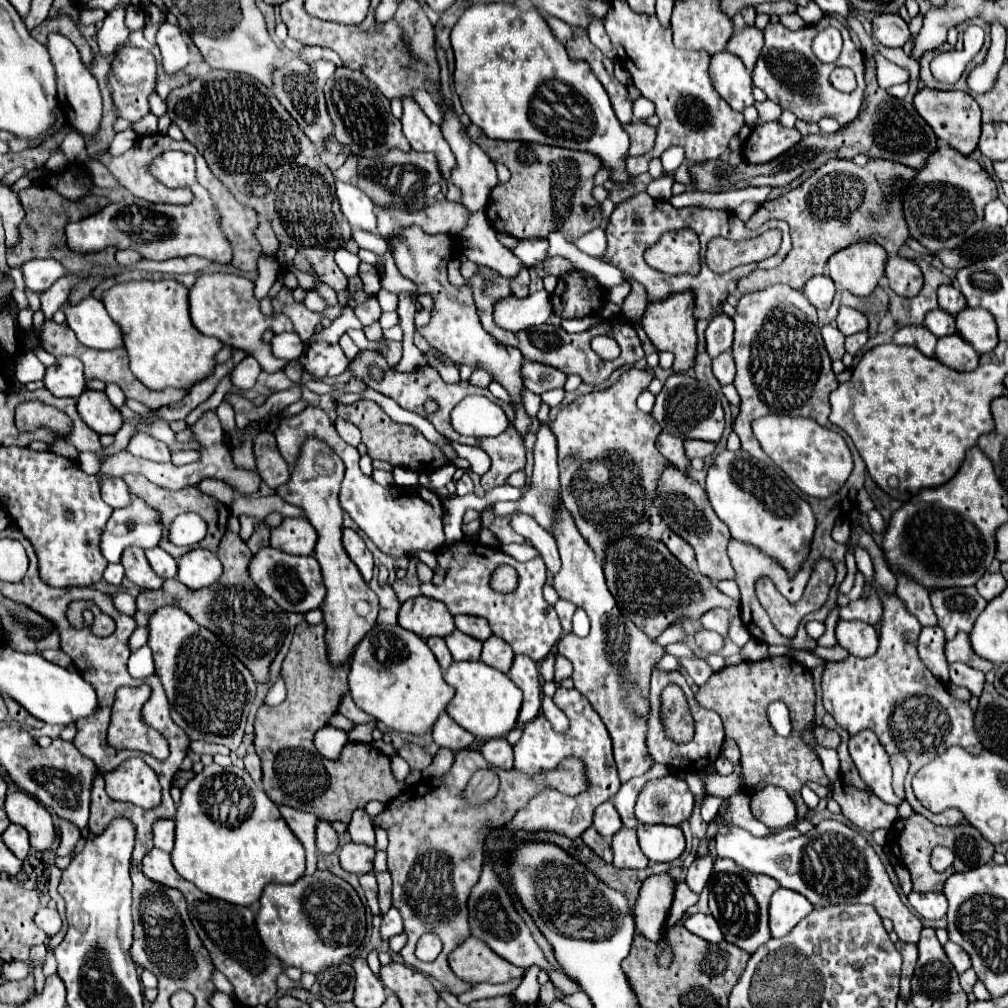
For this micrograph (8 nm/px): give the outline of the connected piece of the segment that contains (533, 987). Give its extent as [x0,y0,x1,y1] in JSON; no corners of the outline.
[513,965,541,1005]

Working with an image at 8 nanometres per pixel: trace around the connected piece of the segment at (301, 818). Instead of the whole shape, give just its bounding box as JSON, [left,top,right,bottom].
[277,806,317,876]

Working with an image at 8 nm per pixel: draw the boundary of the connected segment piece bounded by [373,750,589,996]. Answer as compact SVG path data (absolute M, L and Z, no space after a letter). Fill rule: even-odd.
M459 750L455 754L451 770L445 772L443 778L425 778L419 784L409 786L405 794L389 802L387 808L373 818L373 824L387 830L389 836L387 866L393 878L393 906L401 912L403 932L407 934L407 944L399 954L403 956L405 964L411 964L415 970L443 982L455 996L473 988L473 984L459 980L451 972L447 954L471 936L467 920L467 900L471 888L481 876L483 840L487 836L487 828L509 822L517 814L517 810L525 808L527 802L545 788L559 790L567 796L577 796L589 788L585 764L579 758L565 758L557 764L557 768L541 774L525 774L517 772L515 768L497 770L497 776L501 780L497 796L485 804L471 806L463 798L463 792L469 778L479 768L491 768L481 752ZM425 932L437 934L443 942L443 950L433 962L419 962L413 952L417 940Z

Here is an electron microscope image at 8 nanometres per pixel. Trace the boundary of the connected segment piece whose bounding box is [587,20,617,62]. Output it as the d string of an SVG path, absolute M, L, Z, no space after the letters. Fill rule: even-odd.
M599 20L599 22L593 22L591 26L589 26L589 30L587 30L587 34L589 34L589 40L609 58L609 60L617 60L617 52L613 50L613 46L611 46L611 42L609 42L609 36L605 34L605 28L603 28L603 20Z

